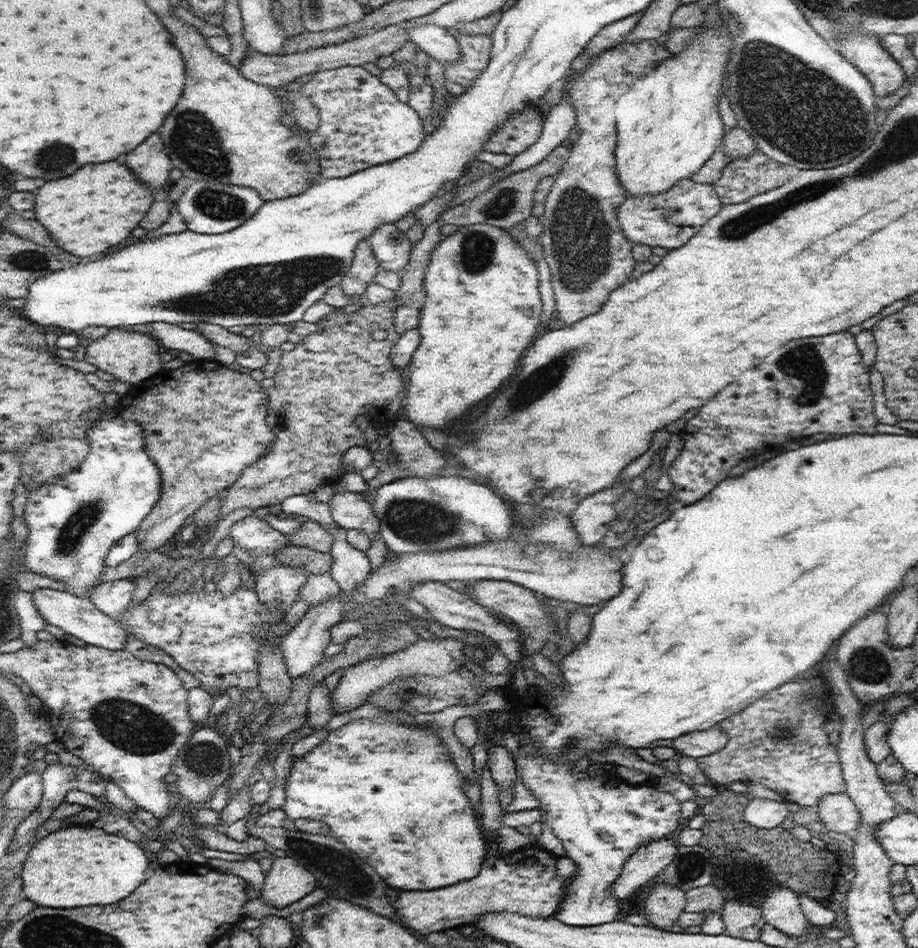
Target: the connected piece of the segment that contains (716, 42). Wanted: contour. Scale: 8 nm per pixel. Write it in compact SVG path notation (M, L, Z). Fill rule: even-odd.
M720 21L720 29L700 27L697 38L688 40L680 55L659 64L648 76L637 79L632 88L615 104L617 175L628 196L644 196L666 192L679 180L691 178L723 144L724 124L720 117L719 98L725 90L722 76L732 56L730 31Z

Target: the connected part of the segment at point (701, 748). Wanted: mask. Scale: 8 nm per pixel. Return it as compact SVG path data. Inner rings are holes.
M717 724L701 731L682 734L680 738L672 740L672 746L678 756L686 755L696 759L715 753L724 748L726 743L728 735Z

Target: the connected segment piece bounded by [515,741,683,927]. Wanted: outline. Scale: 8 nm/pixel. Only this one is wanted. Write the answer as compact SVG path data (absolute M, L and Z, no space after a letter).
M522 741L515 756L515 769L519 778L540 801L540 821L550 826L556 838L562 840L565 856L576 865L577 874L567 883L563 901L555 916L572 927L591 927L617 920L620 899L615 897L613 886L620 876L619 872L642 842L661 839L676 830L683 821L680 813L681 802L670 792L658 790L651 780L640 785L626 782L613 765L595 777L590 777L586 771L574 772L572 766L572 763L554 762L544 753L539 753L536 743Z

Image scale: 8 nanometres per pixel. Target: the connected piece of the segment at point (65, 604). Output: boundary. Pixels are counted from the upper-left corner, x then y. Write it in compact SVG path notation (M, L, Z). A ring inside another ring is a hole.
M36 588L32 590L34 603L38 611L45 618L47 624L53 624L87 644L102 646L107 649L124 649L129 633L122 628L111 616L104 615L91 602L90 596L78 597L68 591L54 590L52 588Z

